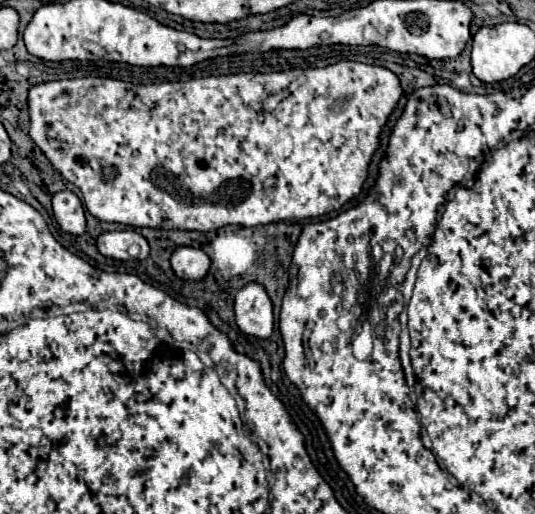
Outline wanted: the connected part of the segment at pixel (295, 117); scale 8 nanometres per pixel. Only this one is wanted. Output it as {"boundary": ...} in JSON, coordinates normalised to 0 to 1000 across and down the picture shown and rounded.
{"boundary":[[[632,119],[598,134],[542,134],[527,142],[441,142],[411,150],[374,150],[333,161],[277,161],[250,165],[202,150],[153,150],[71,161],[52,173],[52,224],[56,267],[97,317],[101,333],[123,352],[138,356],[153,379],[161,407],[187,430],[224,434],[243,442],[284,446],[336,446],[336,449],[400,449],[422,438],[482,442],[520,430],[557,430],[572,422],[598,422],[632,411],[654,387],[669,383],[688,344],[692,313],[710,282],[714,247],[740,212],[751,189],[744,150],[707,126],[684,126],[669,119]]]}

